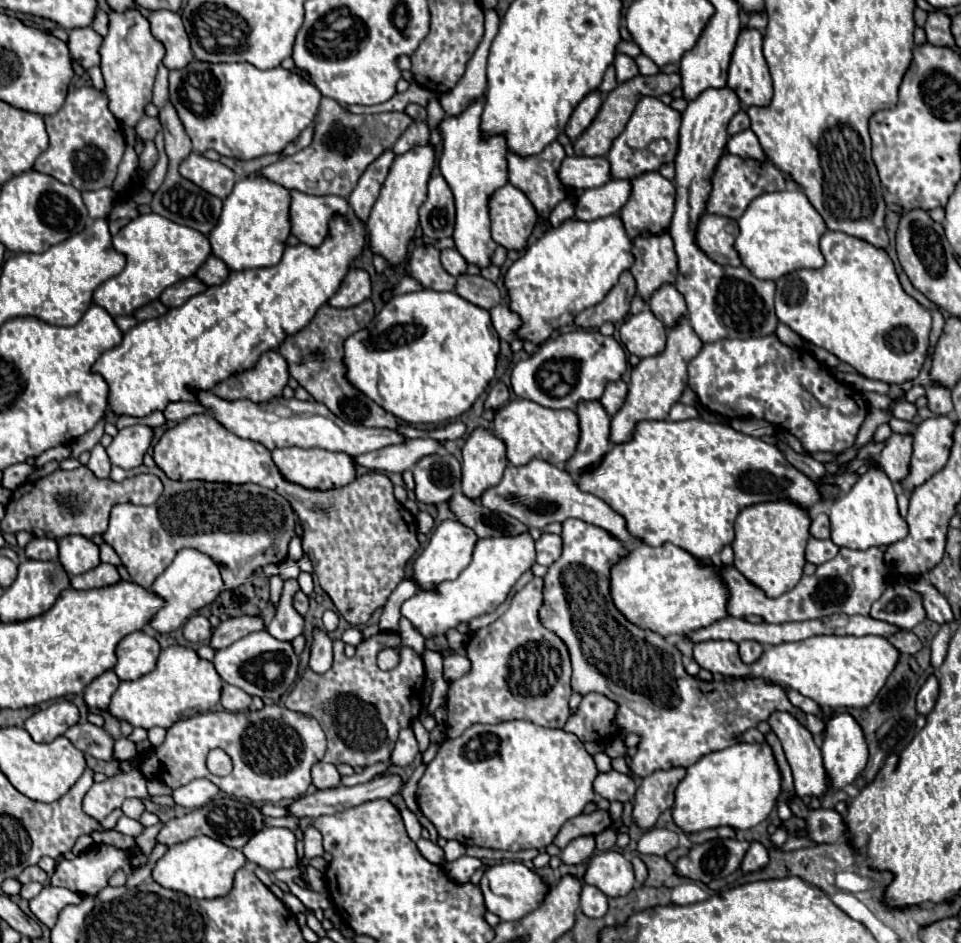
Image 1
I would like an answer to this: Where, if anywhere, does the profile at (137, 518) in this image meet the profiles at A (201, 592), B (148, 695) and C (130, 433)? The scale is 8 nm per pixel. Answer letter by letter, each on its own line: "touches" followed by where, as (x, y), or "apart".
A: touches (202, 553)
B: apart
C: touches (127, 468)

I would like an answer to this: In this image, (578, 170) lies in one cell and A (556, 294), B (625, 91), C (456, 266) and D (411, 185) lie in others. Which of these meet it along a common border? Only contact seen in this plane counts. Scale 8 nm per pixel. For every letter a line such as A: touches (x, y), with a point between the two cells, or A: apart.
A: apart
B: touches (590, 155)
C: apart
D: apart

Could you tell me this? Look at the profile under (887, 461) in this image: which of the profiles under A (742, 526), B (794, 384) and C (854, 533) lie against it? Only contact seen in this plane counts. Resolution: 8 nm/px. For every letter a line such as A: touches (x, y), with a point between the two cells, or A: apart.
A: apart
B: apart
C: touches (887, 476)

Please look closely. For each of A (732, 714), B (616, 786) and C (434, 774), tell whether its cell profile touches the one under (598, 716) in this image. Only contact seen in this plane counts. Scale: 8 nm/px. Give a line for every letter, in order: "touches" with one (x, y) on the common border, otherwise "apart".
A: touches (612, 701)
B: apart
C: touches (574, 735)

